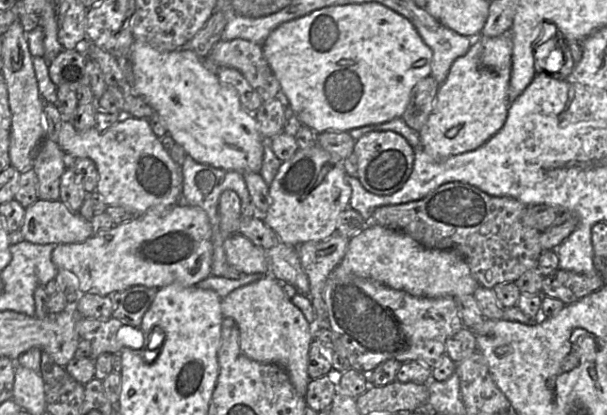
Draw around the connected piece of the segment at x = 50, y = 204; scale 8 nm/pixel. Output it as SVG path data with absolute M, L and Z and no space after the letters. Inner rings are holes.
M38 199L26 207L20 231L28 242L53 245L81 243L93 235L91 221L72 212L59 199Z

